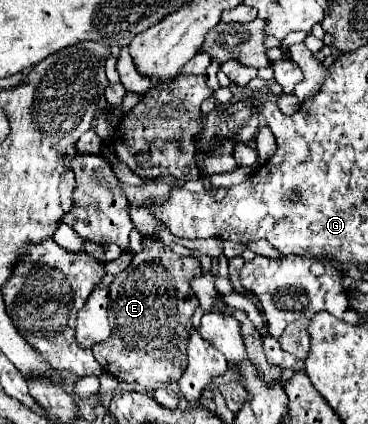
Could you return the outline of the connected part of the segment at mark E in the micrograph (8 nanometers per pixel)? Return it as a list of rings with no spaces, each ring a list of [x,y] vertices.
[[[144,237],[144,249],[134,253],[130,267],[118,273],[110,285],[110,305],[108,317],[112,335],[106,343],[91,348],[94,357],[102,365],[106,373],[116,377],[122,383],[138,383],[146,389],[156,389],[160,383],[178,381],[186,367],[186,339],[192,329],[192,313],[198,307],[198,299],[194,299],[194,291],[190,281],[202,273],[198,259],[191,256],[180,256],[170,247],[166,247],[158,237]]]

